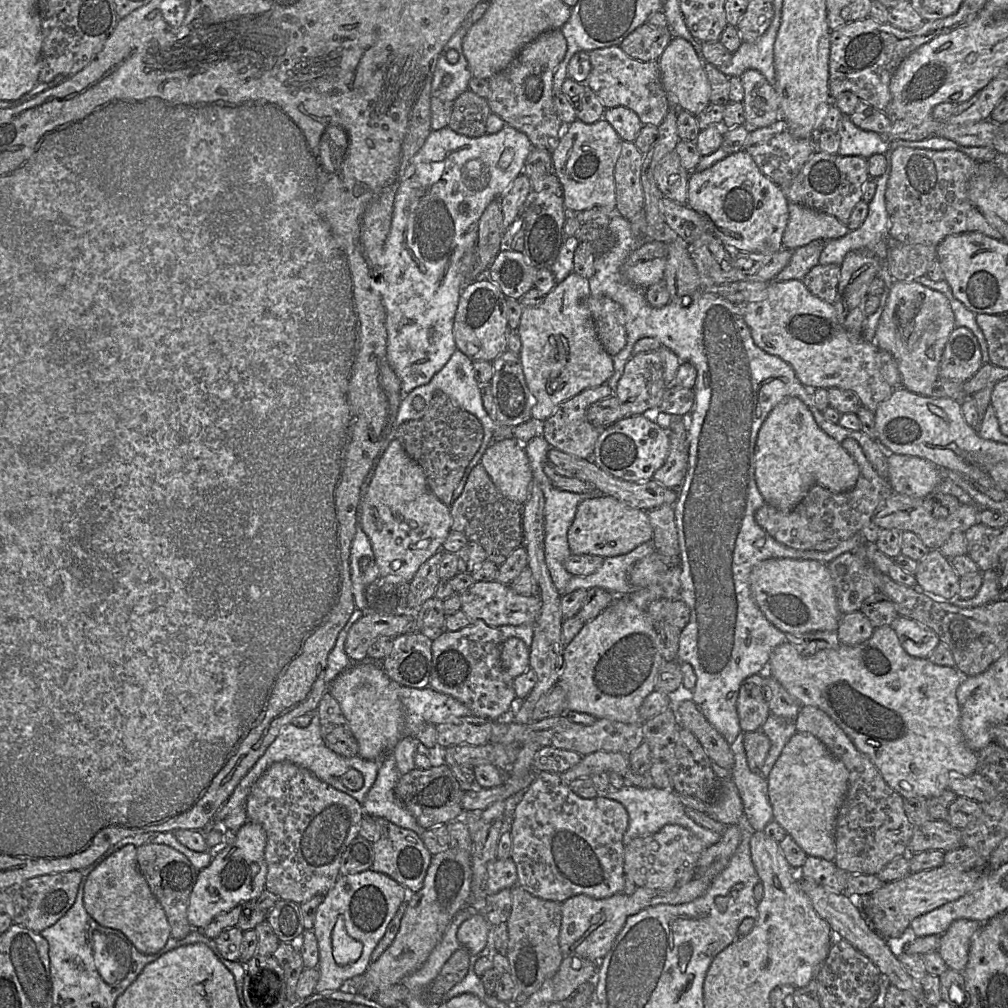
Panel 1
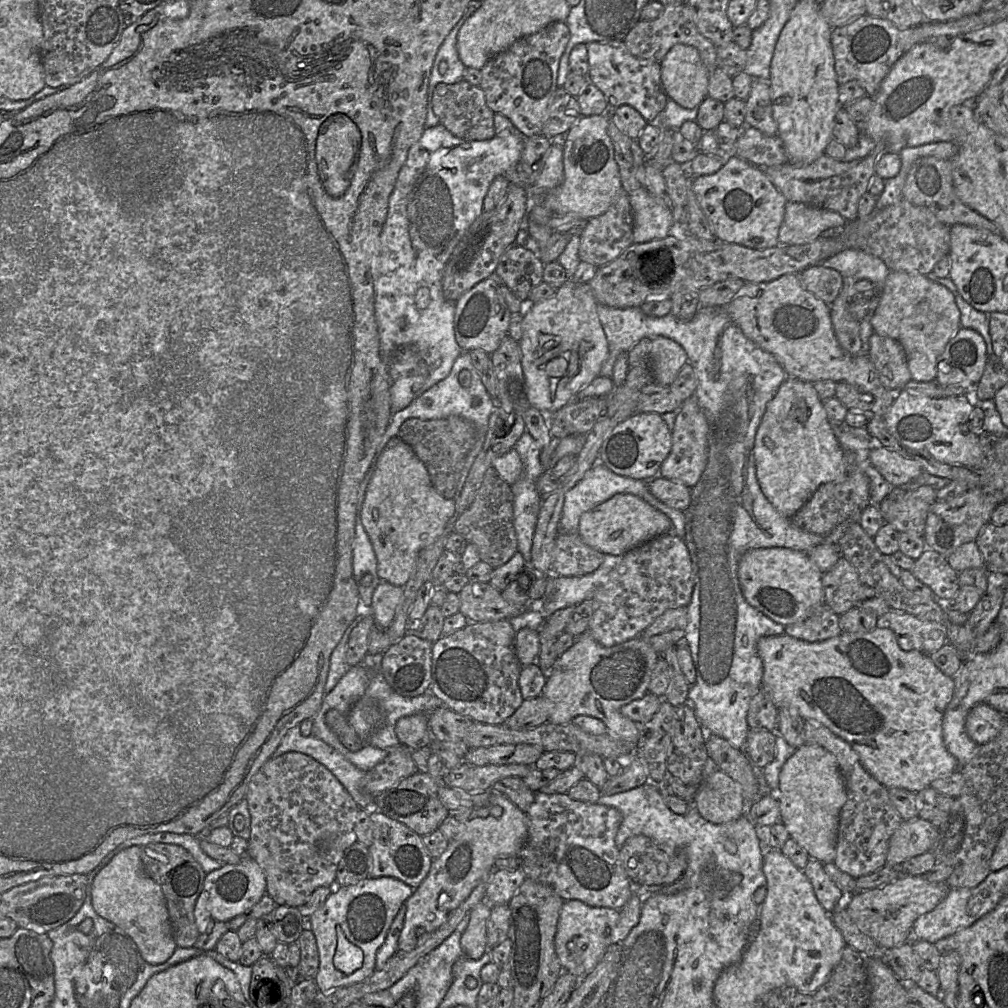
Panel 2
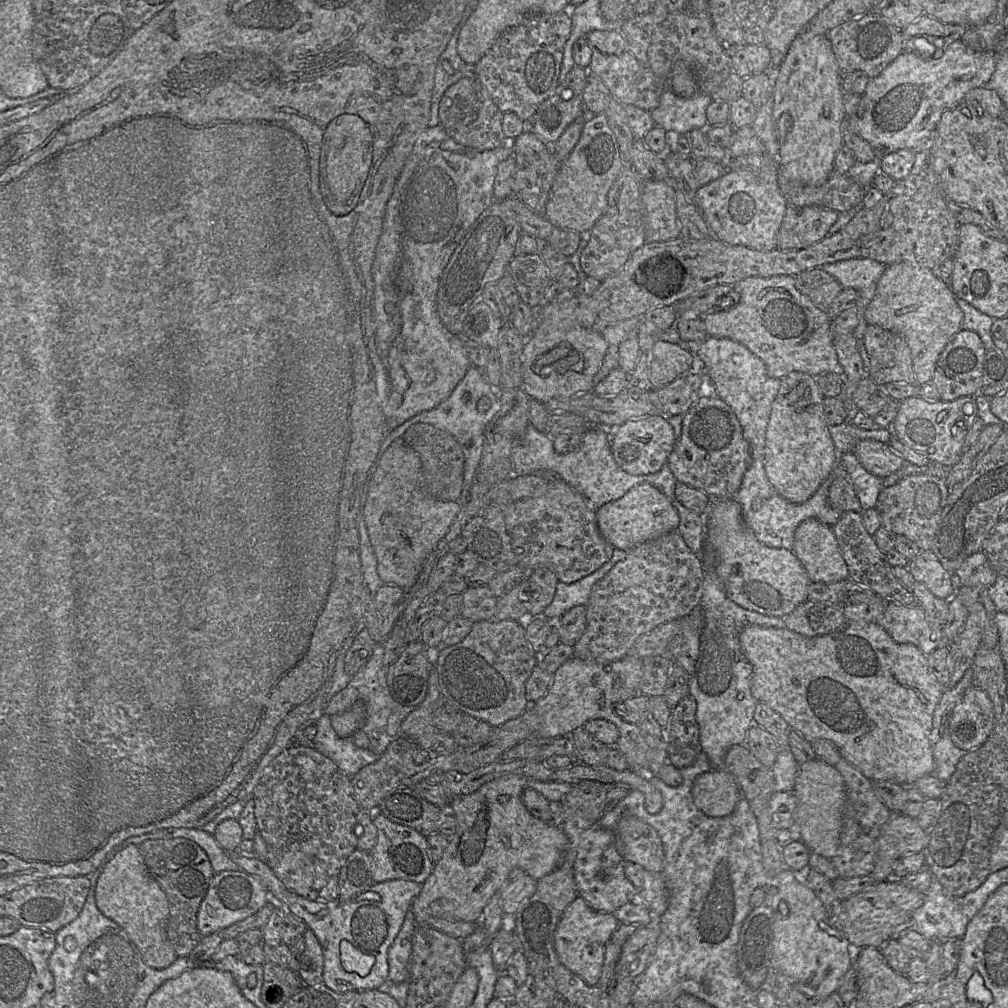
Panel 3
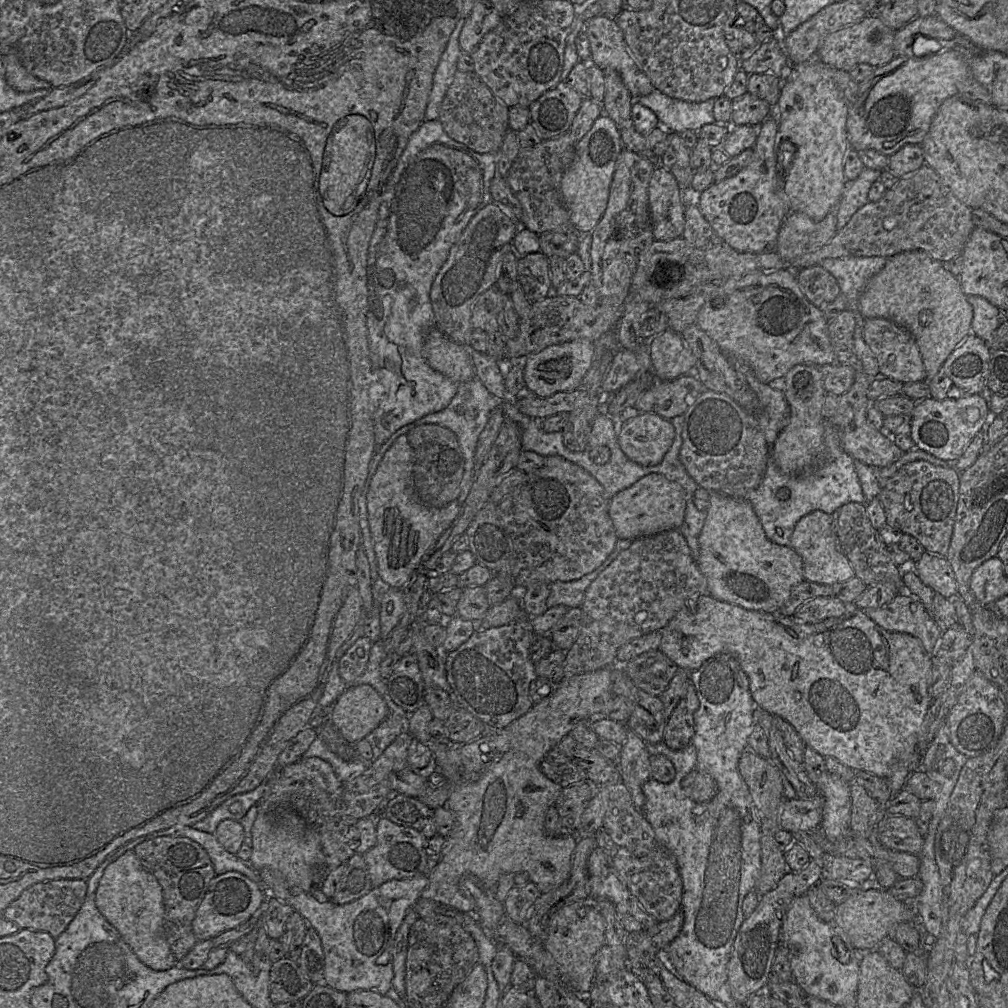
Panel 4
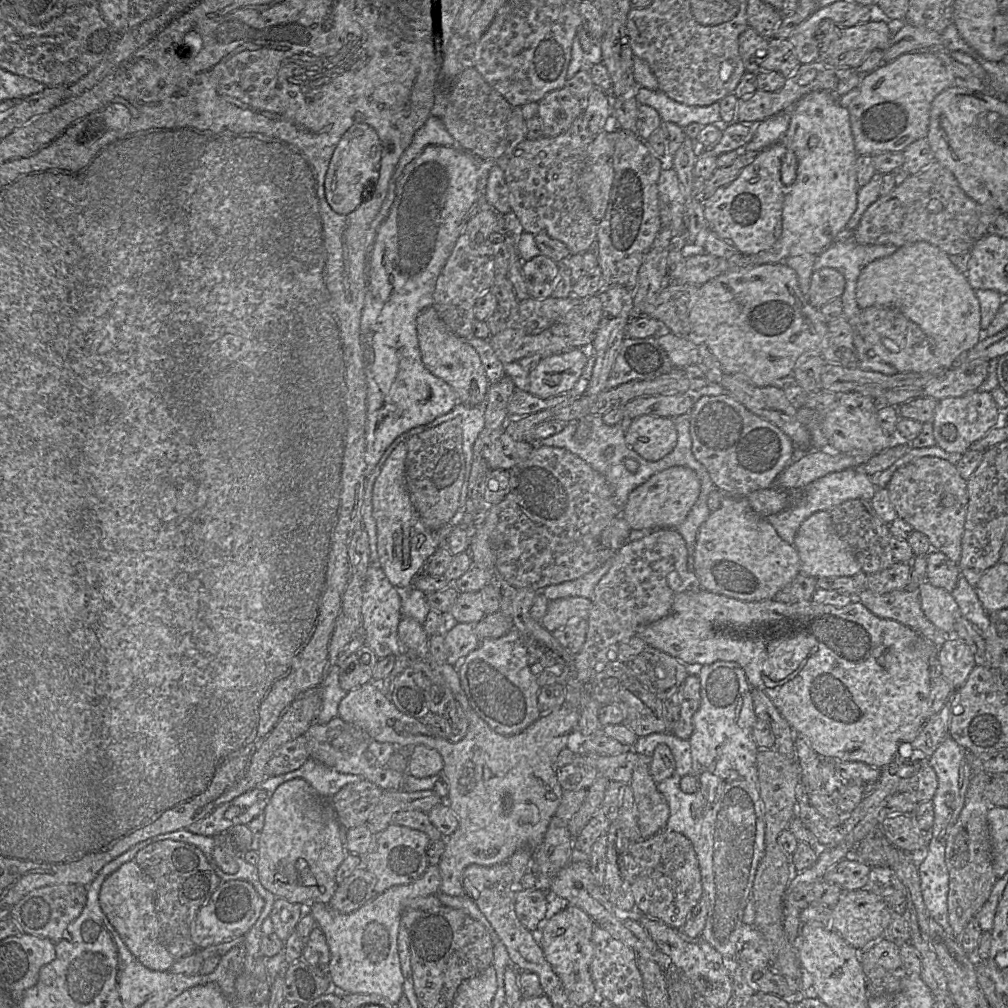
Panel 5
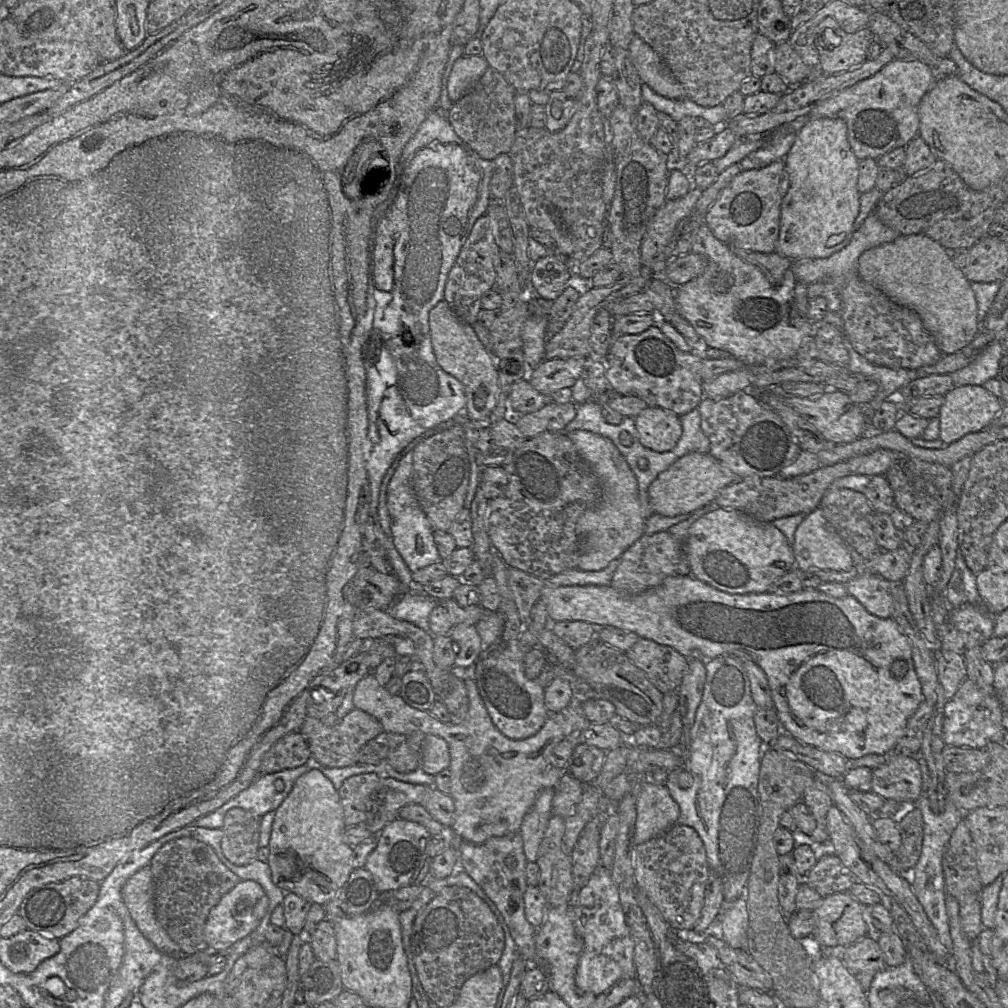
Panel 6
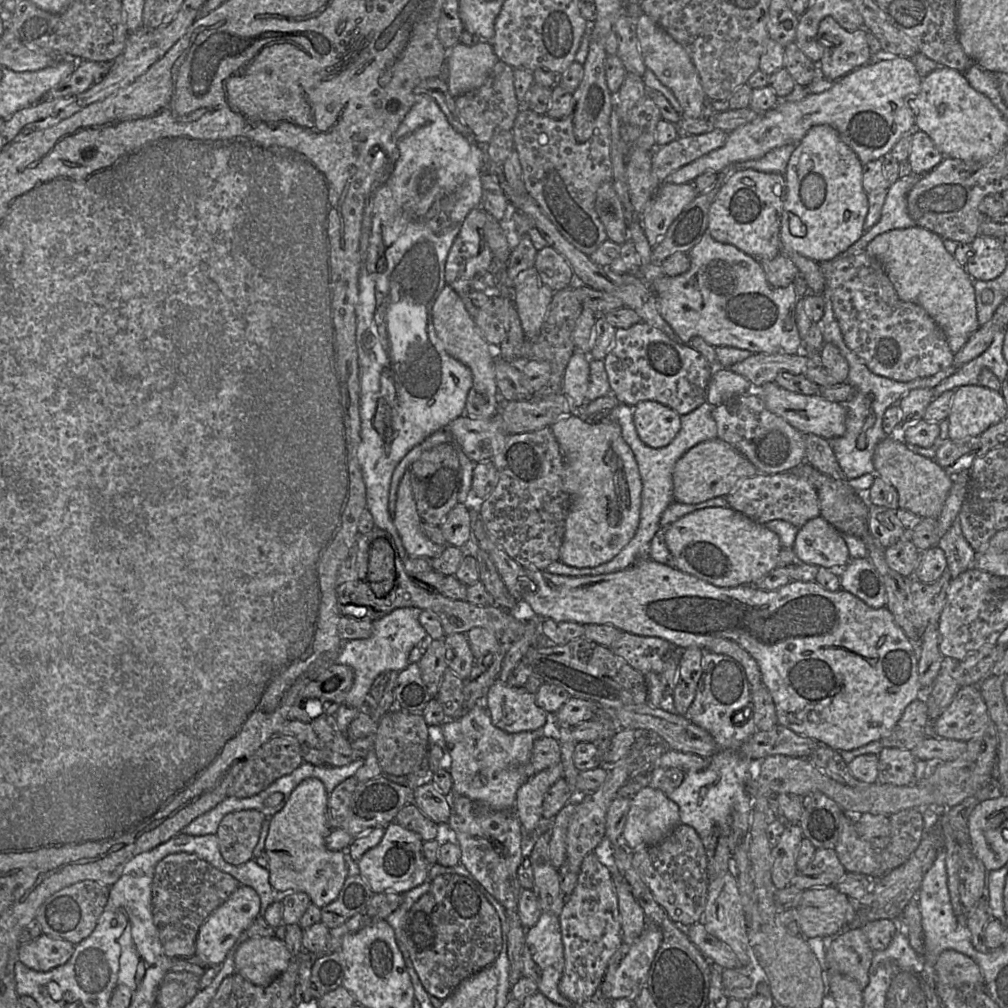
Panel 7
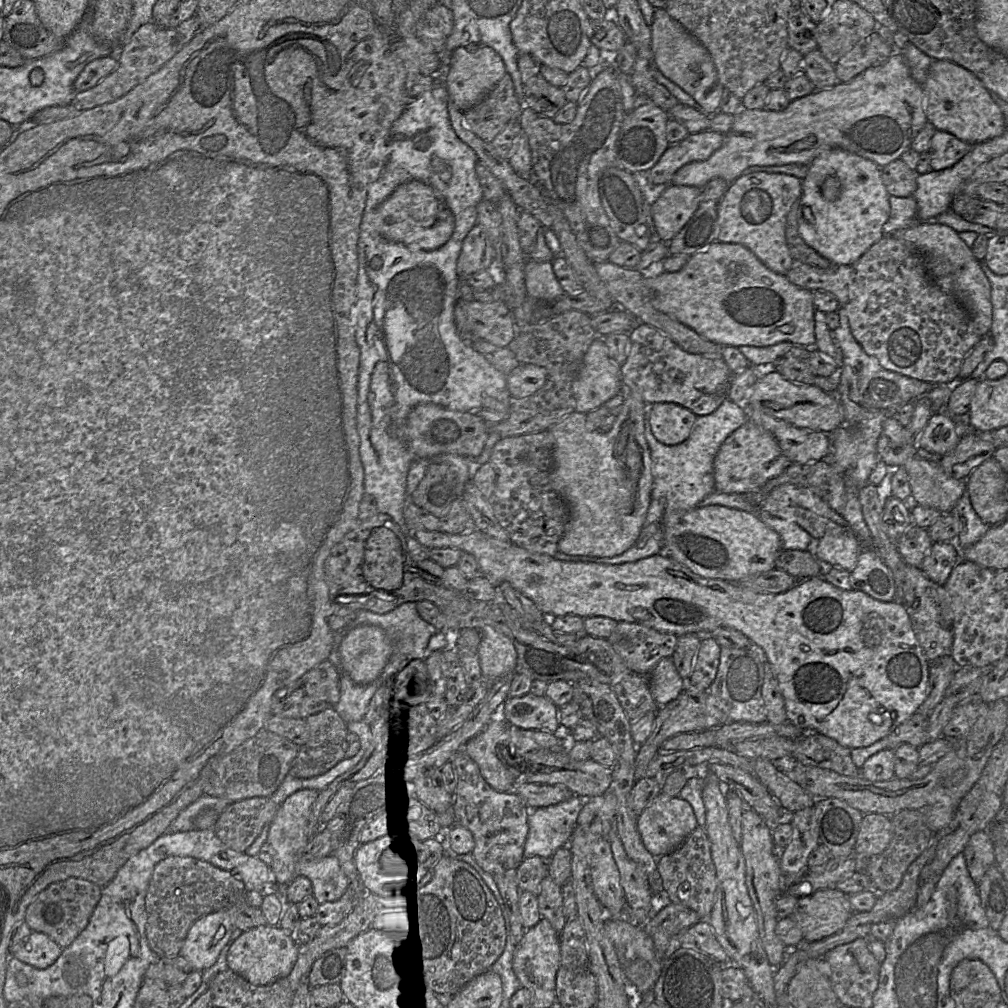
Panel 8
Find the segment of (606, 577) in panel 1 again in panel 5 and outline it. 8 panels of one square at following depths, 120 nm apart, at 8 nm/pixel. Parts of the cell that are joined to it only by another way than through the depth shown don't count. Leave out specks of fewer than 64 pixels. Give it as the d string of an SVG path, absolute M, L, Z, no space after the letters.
M613 558L577 579L548 585L541 591L549 601L565 597L584 597L592 601L595 586L609 571L612 562Z

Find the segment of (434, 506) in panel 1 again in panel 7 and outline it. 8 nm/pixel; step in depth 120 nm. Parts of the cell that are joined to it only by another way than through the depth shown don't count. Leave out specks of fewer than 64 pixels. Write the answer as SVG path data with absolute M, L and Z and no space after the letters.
M412 466L399 485L394 524L409 556L413 558L436 559L445 550L428 539L422 531L424 522L420 518L412 492Z

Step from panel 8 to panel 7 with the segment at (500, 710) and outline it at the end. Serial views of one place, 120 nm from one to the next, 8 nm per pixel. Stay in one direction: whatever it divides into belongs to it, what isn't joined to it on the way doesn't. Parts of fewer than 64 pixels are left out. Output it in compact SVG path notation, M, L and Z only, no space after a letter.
M501 679L489 688L486 707L493 724L508 733L543 729L550 715L537 705L536 694Z

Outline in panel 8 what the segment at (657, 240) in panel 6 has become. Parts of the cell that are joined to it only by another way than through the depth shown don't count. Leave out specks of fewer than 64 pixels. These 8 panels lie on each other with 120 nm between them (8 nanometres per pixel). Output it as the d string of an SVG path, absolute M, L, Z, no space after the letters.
M668 186L651 206L653 225L661 242L668 243L697 210L700 190L690 186Z

